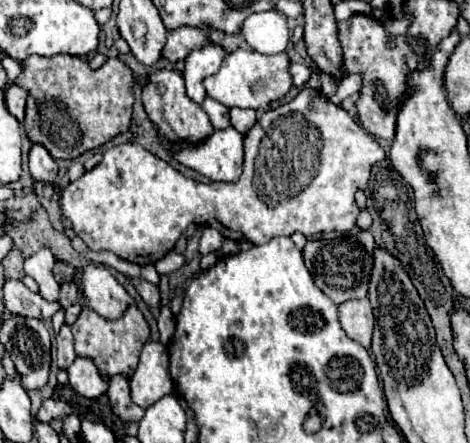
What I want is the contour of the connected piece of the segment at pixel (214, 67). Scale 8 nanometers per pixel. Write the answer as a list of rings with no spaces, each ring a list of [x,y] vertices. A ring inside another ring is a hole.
[[[210,44],[202,50],[190,52],[190,56],[186,58],[186,68],[184,68],[186,92],[196,104],[202,104],[206,98],[206,90],[202,86],[202,80],[220,70],[224,56],[226,56],[226,52],[222,50],[222,46]]]

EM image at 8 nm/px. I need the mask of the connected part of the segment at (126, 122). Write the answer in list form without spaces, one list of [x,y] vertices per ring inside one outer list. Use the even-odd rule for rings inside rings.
[[[58,54],[52,58],[28,56],[24,60],[24,72],[18,80],[8,82],[18,84],[28,92],[24,128],[32,144],[50,144],[54,150],[62,150],[68,156],[76,156],[86,150],[94,150],[114,136],[126,132],[132,124],[132,104],[134,104],[134,74],[118,58],[108,58],[108,62],[92,70],[84,58]],[[68,116],[68,136],[74,140],[70,146],[62,142],[62,132],[66,130]]]

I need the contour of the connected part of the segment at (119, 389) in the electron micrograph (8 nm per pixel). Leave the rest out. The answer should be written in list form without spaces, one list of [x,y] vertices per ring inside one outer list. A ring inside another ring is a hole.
[[[114,376],[107,390],[112,412],[124,422],[138,422],[144,416],[144,408],[136,406],[130,398],[130,384],[124,376]]]

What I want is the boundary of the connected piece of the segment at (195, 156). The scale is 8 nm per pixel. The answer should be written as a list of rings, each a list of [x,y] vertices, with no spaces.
[[[230,126],[226,130],[216,130],[200,148],[184,142],[168,148],[178,162],[214,182],[238,182],[244,162],[242,140],[244,134]]]

